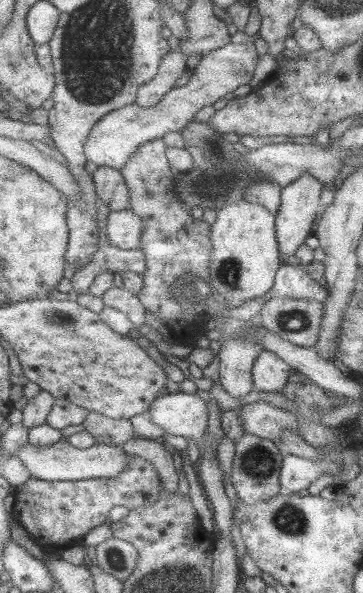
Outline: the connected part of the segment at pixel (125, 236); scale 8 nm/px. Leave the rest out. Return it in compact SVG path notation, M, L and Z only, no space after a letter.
M134 210L113 211L108 222L108 236L112 244L124 250L141 249L146 224Z

